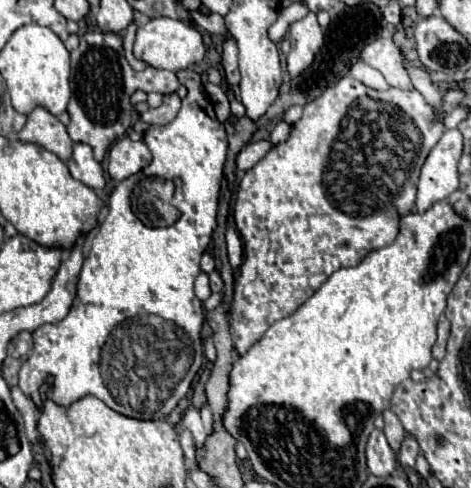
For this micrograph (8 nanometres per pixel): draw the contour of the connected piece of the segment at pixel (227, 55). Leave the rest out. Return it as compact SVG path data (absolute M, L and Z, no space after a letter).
M231 37L225 39L223 43L223 71L225 71L225 81L229 85L239 83L239 67L237 67L237 45Z

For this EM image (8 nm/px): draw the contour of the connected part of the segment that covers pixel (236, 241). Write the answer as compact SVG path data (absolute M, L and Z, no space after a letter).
M227 227L225 231L225 239L227 239L227 253L229 253L229 263L233 269L237 269L241 265L241 255L243 255L243 247L241 247L241 239L235 231L235 227Z

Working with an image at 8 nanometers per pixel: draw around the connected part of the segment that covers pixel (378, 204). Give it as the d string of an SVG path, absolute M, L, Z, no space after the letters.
M343 77L337 85L327 87L317 99L313 99L311 103L307 103L303 107L303 117L299 119L299 123L295 123L291 127L289 139L285 143L279 143L277 147L271 147L271 151L253 169L249 169L243 175L233 203L236 229L238 233L241 233L243 245L245 245L245 263L241 265L241 273L235 283L235 297L233 297L233 309L231 309L231 335L233 335L235 347L241 355L253 343L257 343L275 321L289 317L299 305L303 305L325 283L325 279L333 271L337 271L341 267L355 267L357 263L361 263L361 259L365 259L365 255L369 255L369 251L375 251L377 247L385 247L385 245L393 243L393 239L397 237L397 231L399 231L401 215L407 215L413 209L417 181L419 181L419 169L425 163L429 151L435 147L435 143L443 135L443 131L445 131L443 123L435 121L431 105L427 105L427 101L423 99L423 95L419 91L401 91L395 87L387 89L387 91L375 91L351 77Z

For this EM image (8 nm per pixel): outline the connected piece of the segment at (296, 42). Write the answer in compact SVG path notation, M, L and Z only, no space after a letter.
M309 11L303 19L291 23L289 37L291 37L291 53L287 55L287 71L289 77L293 79L311 67L317 51L323 45L323 33L315 13Z

